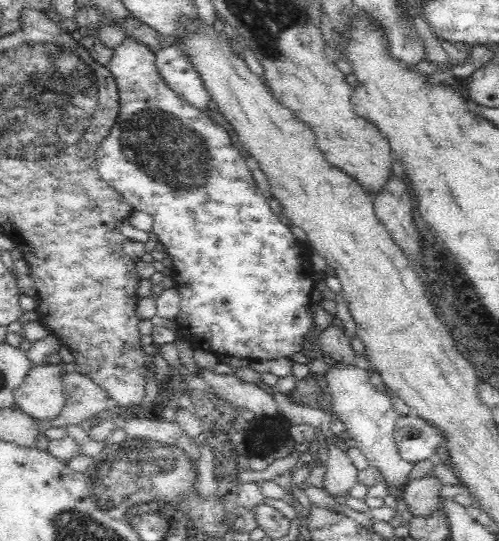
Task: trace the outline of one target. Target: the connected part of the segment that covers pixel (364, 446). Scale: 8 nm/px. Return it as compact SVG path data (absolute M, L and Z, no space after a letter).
M336 362L335 365L329 366L323 379L331 394L330 412L338 415L338 419L344 424L345 431L349 435L349 443L362 451L369 466L380 470L382 480L386 482L388 495L391 495L400 505L405 505L403 502L404 487L408 483L410 472L415 465L407 463L398 454L393 435L399 415L392 408L390 398L376 389L371 373L367 371L367 365L363 362L354 366Z

